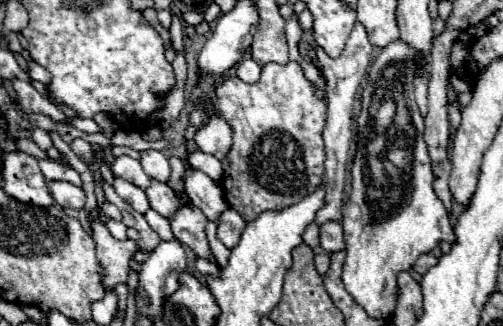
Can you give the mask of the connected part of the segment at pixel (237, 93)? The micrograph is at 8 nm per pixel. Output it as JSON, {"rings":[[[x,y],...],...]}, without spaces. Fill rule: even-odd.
{"rings":[[[296,62],[288,64],[266,64],[262,66],[262,76],[254,84],[246,84],[240,78],[228,78],[216,84],[214,106],[220,116],[232,124],[234,146],[222,160],[224,166],[224,196],[226,202],[246,220],[256,220],[266,210],[280,210],[300,202],[308,192],[314,192],[324,178],[324,140],[322,130],[326,126],[328,98],[316,96],[316,88],[306,80],[304,70]]]}

